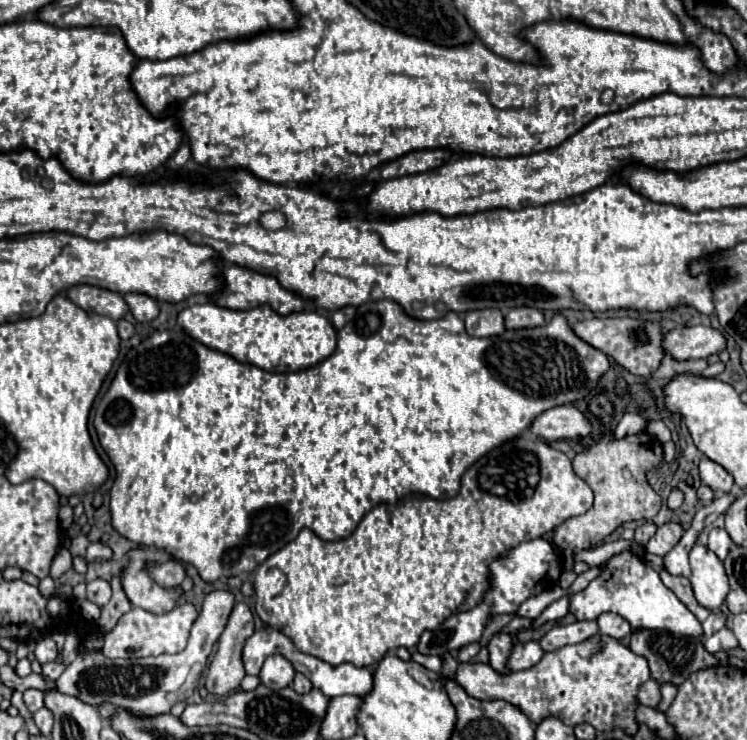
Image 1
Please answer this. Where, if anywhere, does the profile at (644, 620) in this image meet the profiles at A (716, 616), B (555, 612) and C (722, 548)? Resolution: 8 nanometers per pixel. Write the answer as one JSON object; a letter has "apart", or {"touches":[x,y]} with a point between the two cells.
{"A":{"touches":[702,629]},"B":{"touches":[569,603]},"C":"apart"}

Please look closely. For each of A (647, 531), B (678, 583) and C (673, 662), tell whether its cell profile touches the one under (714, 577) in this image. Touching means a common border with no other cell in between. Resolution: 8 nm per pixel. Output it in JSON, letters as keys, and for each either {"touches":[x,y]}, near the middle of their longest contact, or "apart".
{"A":"apart","B":{"touches":[696,598]},"C":"apart"}

